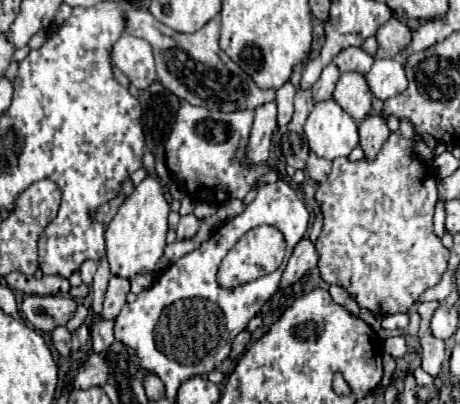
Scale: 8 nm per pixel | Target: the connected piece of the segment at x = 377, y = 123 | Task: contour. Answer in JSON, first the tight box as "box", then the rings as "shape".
{"box":[359,115,389,159],"shape":[[[369,115],[359,125],[359,137],[361,137],[361,147],[365,151],[365,157],[373,159],[379,153],[381,145],[387,141],[389,127],[381,115]]]}

